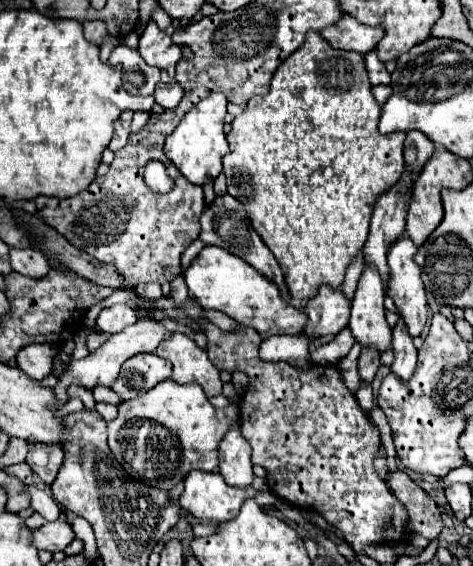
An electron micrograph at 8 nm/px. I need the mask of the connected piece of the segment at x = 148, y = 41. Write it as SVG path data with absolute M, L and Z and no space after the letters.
M149 20L141 34L139 54L149 66L167 70L169 76L175 76L175 66L181 60L181 48L175 46L173 40L163 30L159 30L153 20Z

